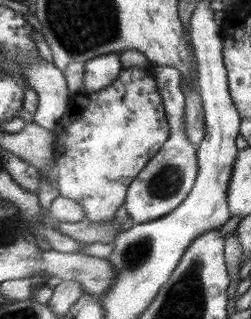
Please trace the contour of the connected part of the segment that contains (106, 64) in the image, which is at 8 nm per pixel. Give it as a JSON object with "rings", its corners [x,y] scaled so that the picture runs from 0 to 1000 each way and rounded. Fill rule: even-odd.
{"rings":[[[482,166],[410,169],[347,188],[339,207],[335,266],[351,292],[406,282],[438,270],[470,229],[494,213],[478,197]]]}

